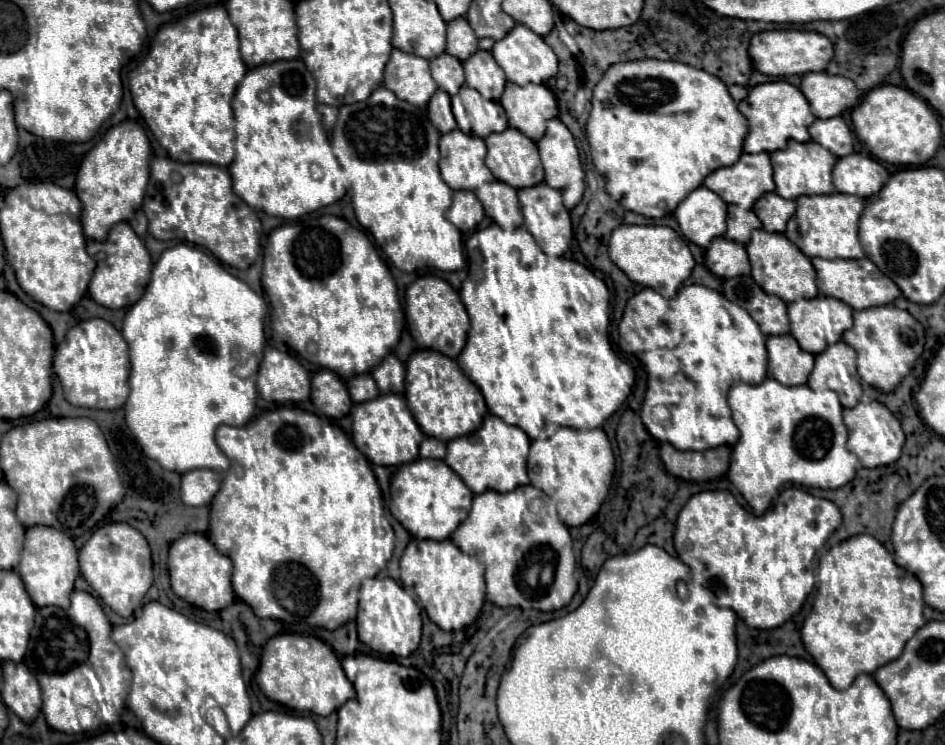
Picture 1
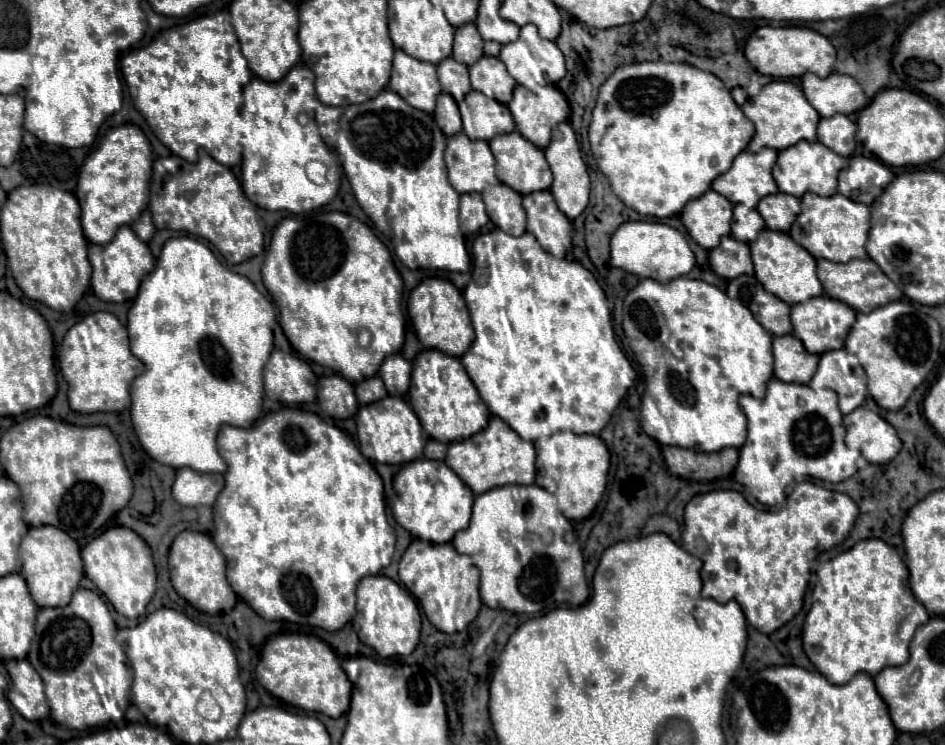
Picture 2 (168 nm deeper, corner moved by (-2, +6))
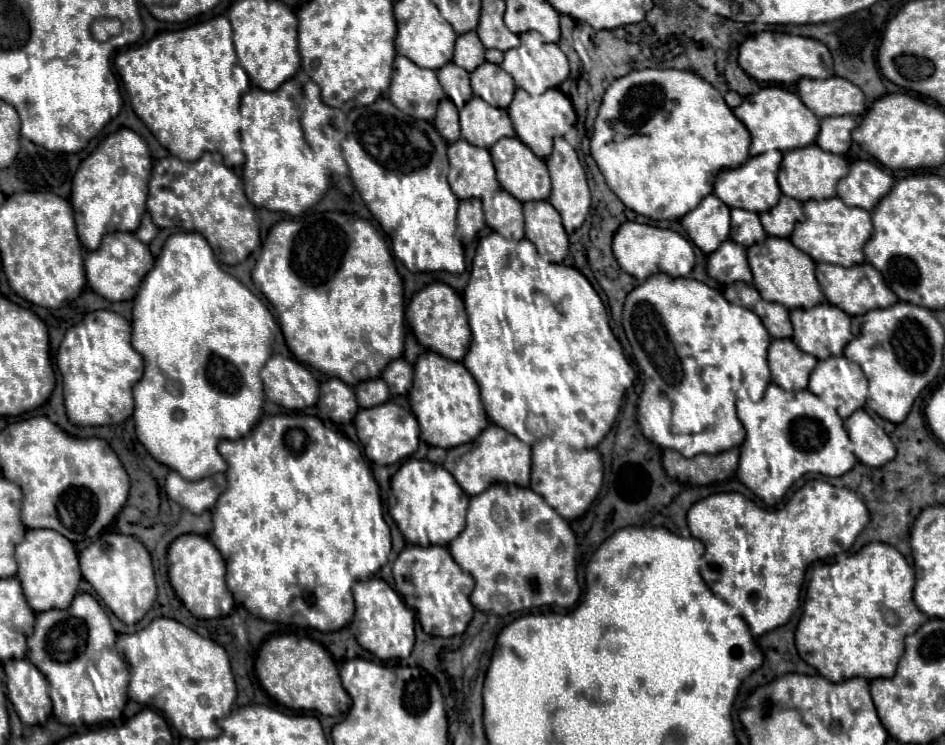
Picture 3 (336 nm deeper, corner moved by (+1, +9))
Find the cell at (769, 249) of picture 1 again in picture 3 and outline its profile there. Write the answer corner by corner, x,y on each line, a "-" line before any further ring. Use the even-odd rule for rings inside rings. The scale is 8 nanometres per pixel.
766,237
766,241
754,243
752,247
748,247
748,263
754,275
754,285
756,289
760,289
760,295
766,301
776,301
786,309
812,307
826,301
814,275
816,263
804,251
796,249
790,239

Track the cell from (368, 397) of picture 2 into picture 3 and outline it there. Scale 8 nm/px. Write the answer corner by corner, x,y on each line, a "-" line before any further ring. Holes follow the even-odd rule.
372,379
372,381
362,381
360,385
354,387
356,399
360,407
368,407
368,405
380,405
384,401
390,399
388,393
388,385
384,385
382,379

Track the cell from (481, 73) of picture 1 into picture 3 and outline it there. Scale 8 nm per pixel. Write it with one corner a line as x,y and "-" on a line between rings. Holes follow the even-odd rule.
482,63
470,73
470,83
474,95
482,97
492,107
506,109
514,97
516,83
514,79
494,63

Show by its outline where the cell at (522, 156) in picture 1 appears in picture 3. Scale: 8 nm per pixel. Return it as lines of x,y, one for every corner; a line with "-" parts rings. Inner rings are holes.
504,137
496,145
490,147
490,155
496,167
496,179
500,187
512,193
518,201
540,201
550,195
550,177
544,165
544,159
536,157
528,145
524,145
518,137

